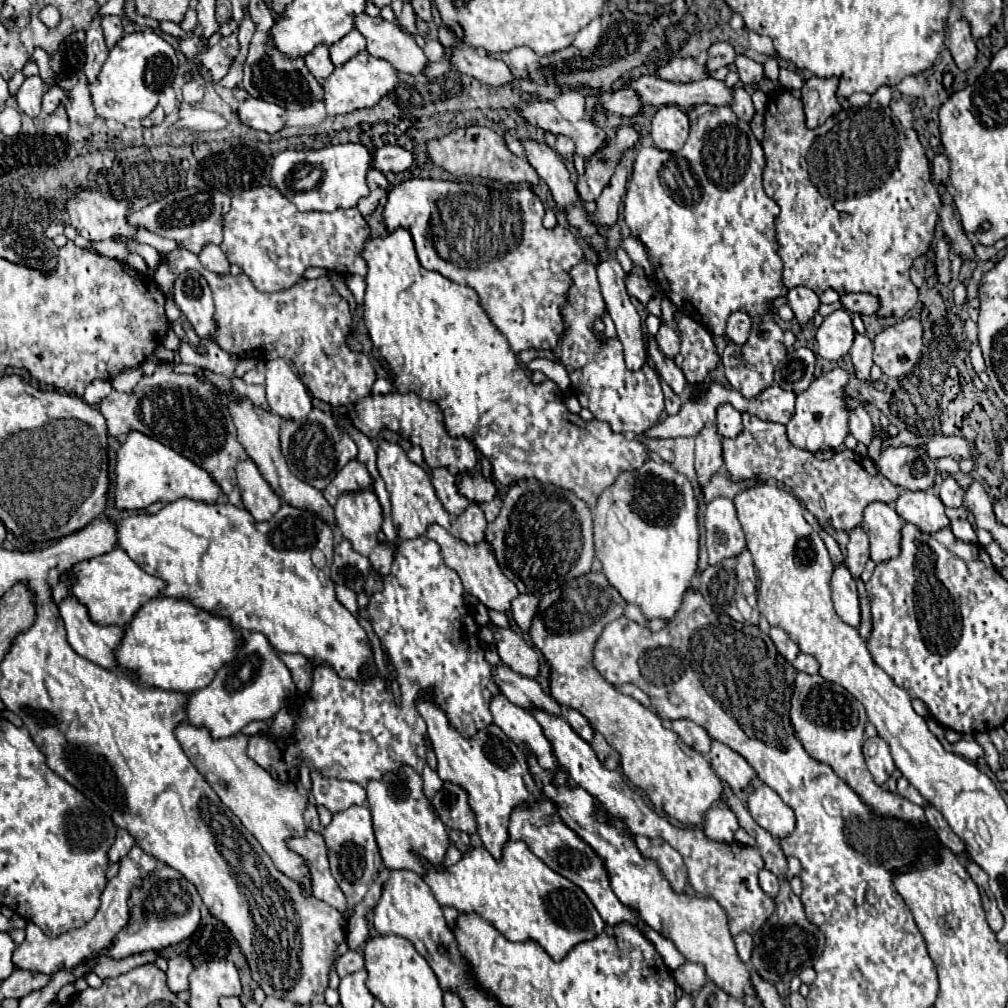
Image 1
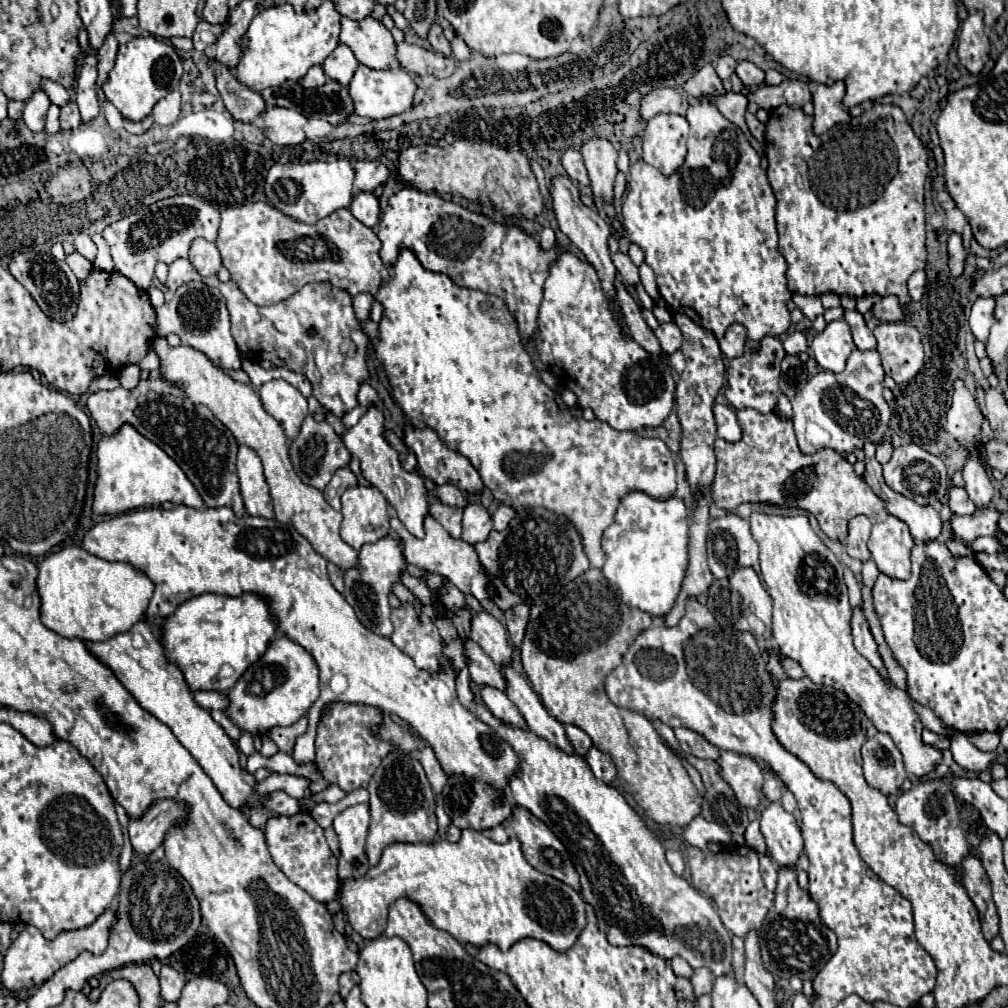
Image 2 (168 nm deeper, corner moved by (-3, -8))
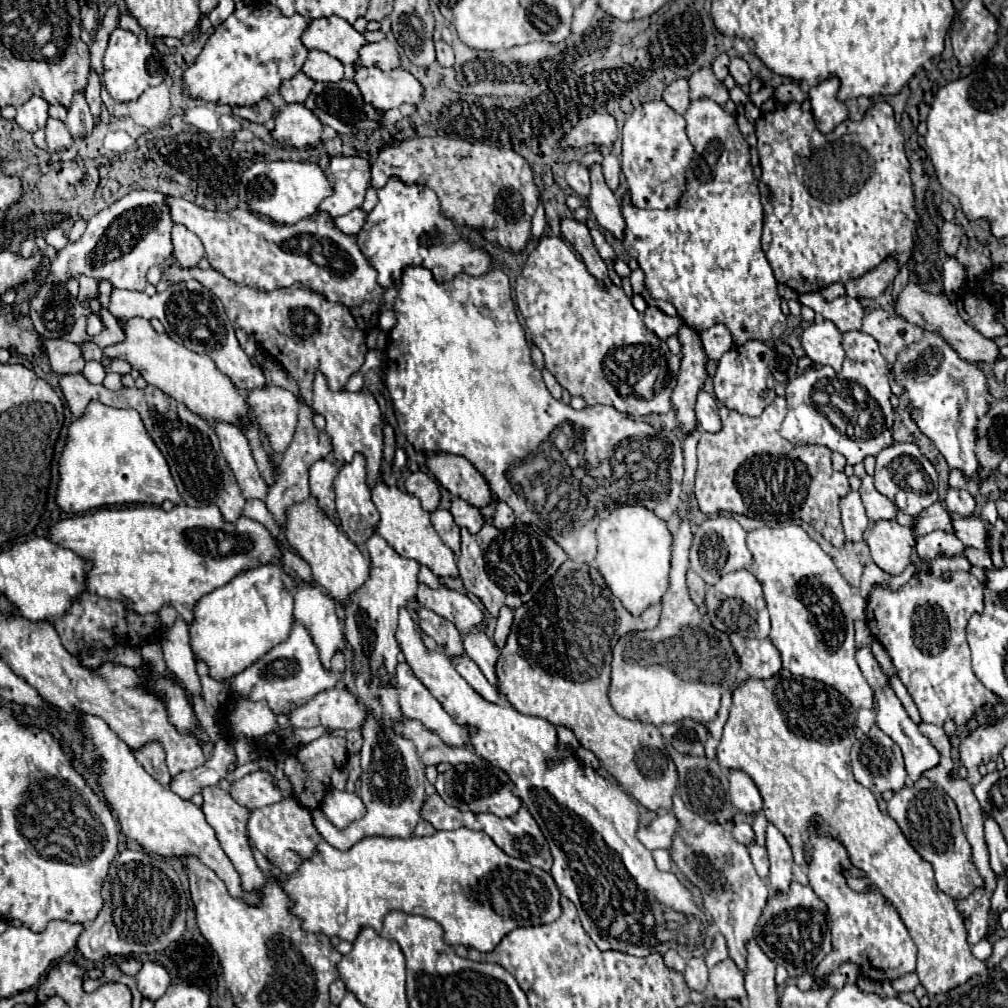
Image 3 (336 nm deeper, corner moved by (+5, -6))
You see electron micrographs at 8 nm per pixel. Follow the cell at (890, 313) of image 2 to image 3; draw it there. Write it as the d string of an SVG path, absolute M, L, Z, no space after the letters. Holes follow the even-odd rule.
M907 284L905 290L893 300L893 308L897 312L897 316L905 318L907 322L927 330L927 332L937 332L937 336L941 336L945 342L949 342L949 346L963 358L963 360L969 360L969 362L975 362L975 360L983 360L987 364L995 362L999 358L999 350L997 346L983 338L979 332L975 332L973 328L969 328L963 318L957 314L957 308L955 308L955 302L951 302L947 296L931 296L927 292L923 292L917 284Z

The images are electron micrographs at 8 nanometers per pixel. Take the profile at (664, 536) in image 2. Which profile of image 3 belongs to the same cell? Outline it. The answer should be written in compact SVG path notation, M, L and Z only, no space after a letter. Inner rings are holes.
M623 504L601 520L597 540L599 550L595 566L605 578L613 596L617 596L633 616L639 616L645 608L659 604L669 588L671 570L671 532L667 522L645 506Z

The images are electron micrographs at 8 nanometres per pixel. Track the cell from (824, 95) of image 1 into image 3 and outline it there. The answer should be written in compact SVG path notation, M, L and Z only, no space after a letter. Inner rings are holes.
M829 78L809 90L811 112L817 124L817 130L829 134L837 124L847 118L847 106L837 100L839 78Z

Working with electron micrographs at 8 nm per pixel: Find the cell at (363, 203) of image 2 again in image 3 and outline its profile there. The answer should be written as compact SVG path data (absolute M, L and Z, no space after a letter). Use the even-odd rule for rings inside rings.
M355 208L355 210L351 210L349 214L343 214L343 216L337 216L335 218L335 226L341 230L341 232L345 232L345 234L357 234L361 228L363 228L363 224L365 224L365 210L363 208Z

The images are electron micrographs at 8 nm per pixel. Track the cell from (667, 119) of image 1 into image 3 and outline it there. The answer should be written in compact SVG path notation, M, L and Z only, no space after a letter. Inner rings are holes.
M663 100L641 104L623 126L621 166L629 184L631 200L637 208L673 208L685 184L685 172L693 156L693 146L685 134L685 120Z

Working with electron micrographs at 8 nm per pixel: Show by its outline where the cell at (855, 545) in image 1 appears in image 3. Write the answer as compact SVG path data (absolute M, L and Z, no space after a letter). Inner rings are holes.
M851 476L849 484L851 484L851 492L841 500L841 522L845 528L847 542L861 542L863 532L869 526L869 518L865 516L865 508L859 498L861 480L857 476Z

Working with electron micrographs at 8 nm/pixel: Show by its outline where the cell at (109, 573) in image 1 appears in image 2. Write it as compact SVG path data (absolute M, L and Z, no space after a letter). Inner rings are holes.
M65 546L59 552L49 554L41 562L37 562L37 578L35 586L41 598L41 622L65 636L65 638L79 638L85 642L103 642L109 640L115 634L129 632L131 626L139 620L145 620L145 606L149 604L149 598L153 594L153 582L145 578L145 574L137 574L133 566L123 562L107 562L103 558L97 558L89 554L87 550L79 546Z

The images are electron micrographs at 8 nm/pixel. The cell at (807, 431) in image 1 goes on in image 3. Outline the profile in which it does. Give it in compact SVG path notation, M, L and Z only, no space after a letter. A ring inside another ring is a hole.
M845 332L845 362L843 370L837 374L833 368L813 368L787 384L787 416L783 420L781 434L793 444L821 444L829 450L841 452L847 458L847 464L863 462L865 456L877 456L879 450L893 442L891 426L893 426L893 406L889 402L889 370L879 352L877 342L863 332Z

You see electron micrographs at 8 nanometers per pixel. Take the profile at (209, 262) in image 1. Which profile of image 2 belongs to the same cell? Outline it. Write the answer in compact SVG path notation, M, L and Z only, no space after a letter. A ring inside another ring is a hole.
M195 238L189 248L189 262L201 276L213 276L221 268L221 256L213 242Z

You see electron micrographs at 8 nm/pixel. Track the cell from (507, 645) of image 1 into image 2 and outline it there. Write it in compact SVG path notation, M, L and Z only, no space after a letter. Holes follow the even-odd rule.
M475 612L471 618L471 640L475 640L497 666L511 664L507 630L489 612Z

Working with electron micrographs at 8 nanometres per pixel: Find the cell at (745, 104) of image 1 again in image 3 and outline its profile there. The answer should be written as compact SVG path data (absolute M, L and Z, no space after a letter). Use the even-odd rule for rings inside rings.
M737 116L737 124L739 124L739 130L741 130L743 138L745 138L751 146L755 146L755 144L757 144L757 138L755 138L755 126L753 126L745 116Z

